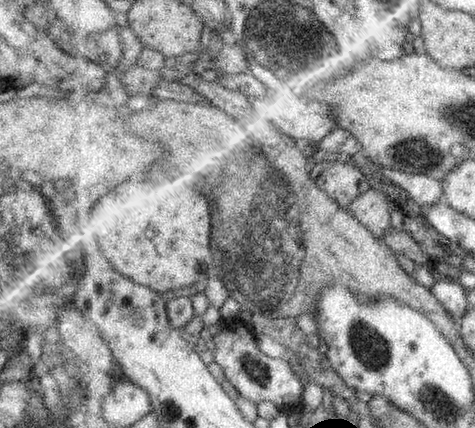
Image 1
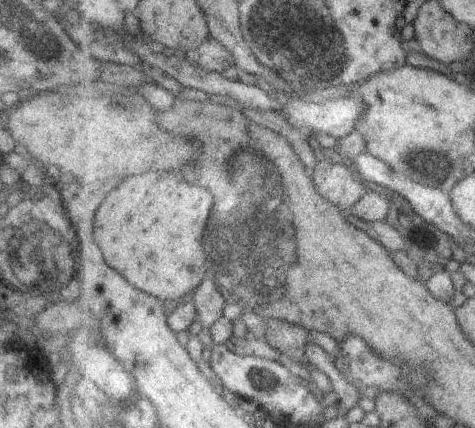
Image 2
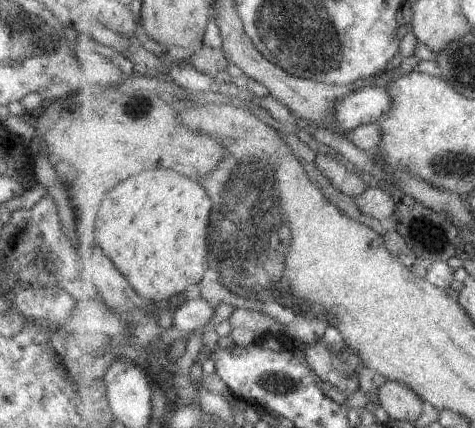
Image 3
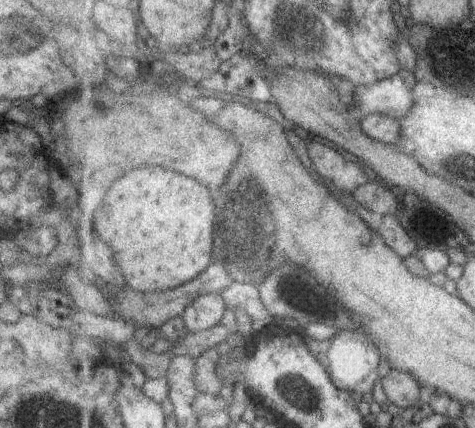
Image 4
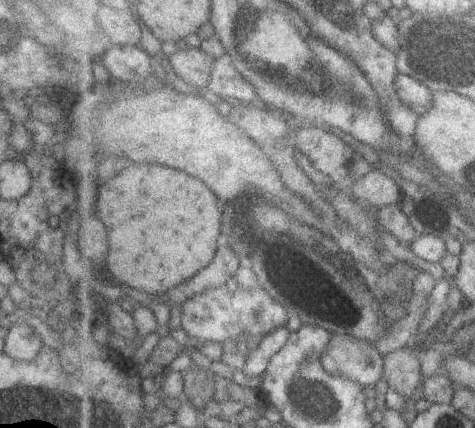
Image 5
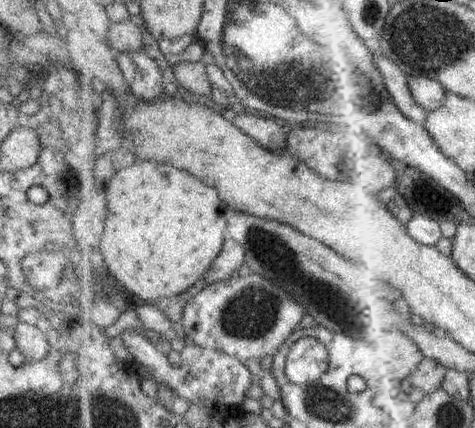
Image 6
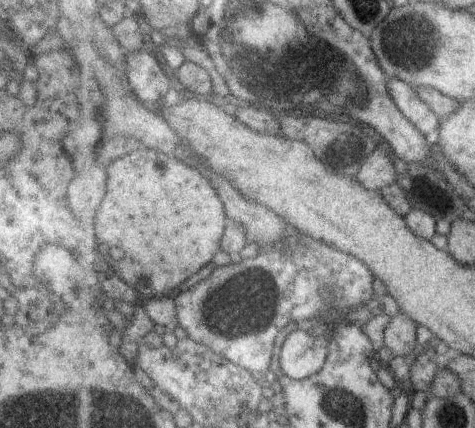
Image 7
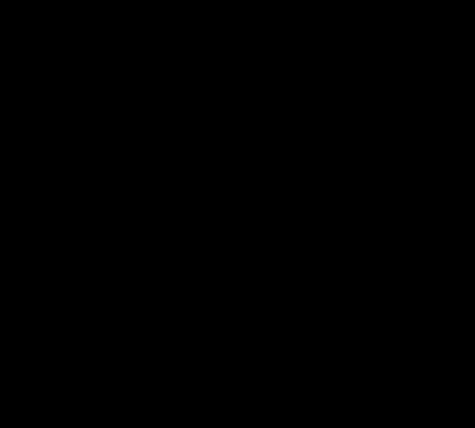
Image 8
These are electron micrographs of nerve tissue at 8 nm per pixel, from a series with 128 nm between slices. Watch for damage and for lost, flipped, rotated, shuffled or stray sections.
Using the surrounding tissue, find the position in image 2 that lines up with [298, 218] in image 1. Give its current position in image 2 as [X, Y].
[291, 223]

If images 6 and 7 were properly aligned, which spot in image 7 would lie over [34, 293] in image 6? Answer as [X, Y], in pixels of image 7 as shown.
[33, 288]

